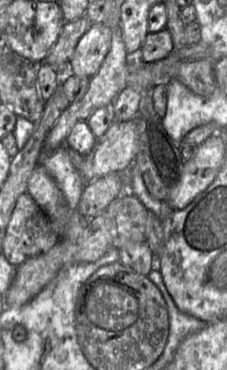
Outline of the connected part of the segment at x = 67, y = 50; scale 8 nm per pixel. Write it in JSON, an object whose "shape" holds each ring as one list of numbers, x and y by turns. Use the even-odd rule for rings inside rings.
{"shape":[[86,16,78,20,66,22,57,41,46,57,45,63,56,68,60,64,70,61,80,38,93,24]]}

